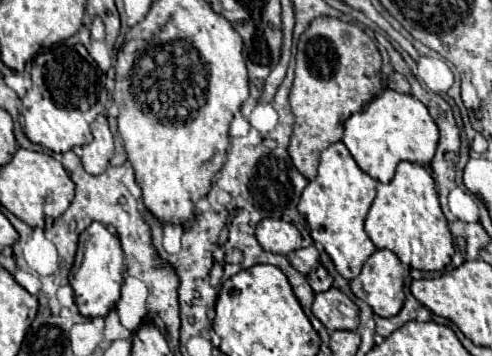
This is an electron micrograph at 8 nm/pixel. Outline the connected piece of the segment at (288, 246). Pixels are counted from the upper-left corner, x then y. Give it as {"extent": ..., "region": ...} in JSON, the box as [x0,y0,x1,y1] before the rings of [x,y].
{"extent":[255,219,303,255],"region":[[[263,219],[255,229],[255,237],[265,251],[279,255],[287,255],[299,249],[303,241],[301,233],[291,223],[281,219]]]}

